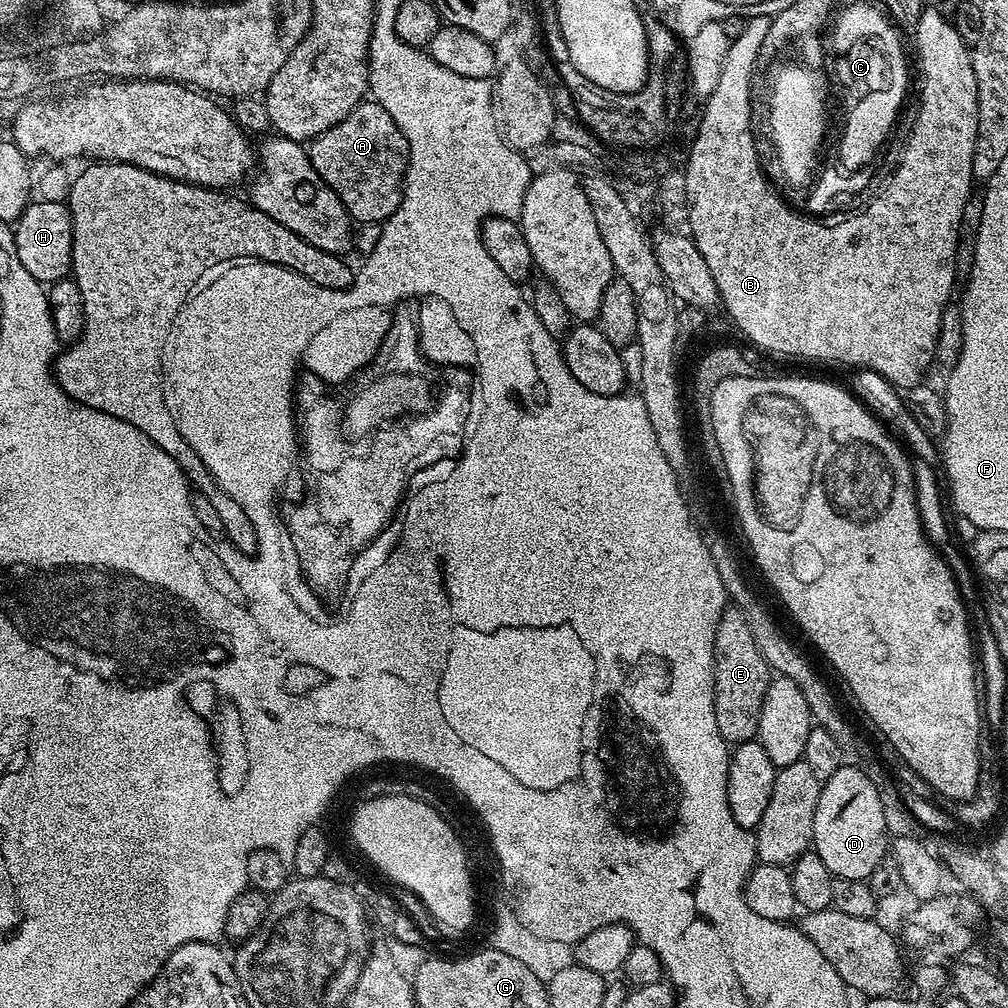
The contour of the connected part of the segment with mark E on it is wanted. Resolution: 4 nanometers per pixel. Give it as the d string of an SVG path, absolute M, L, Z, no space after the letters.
M725 607L716 631L716 693L714 694L714 718L718 722L718 731L730 746L745 744L747 740L756 740L758 734L758 718L762 714L762 702L766 698L770 669L762 658L755 642L755 634L740 608Z

